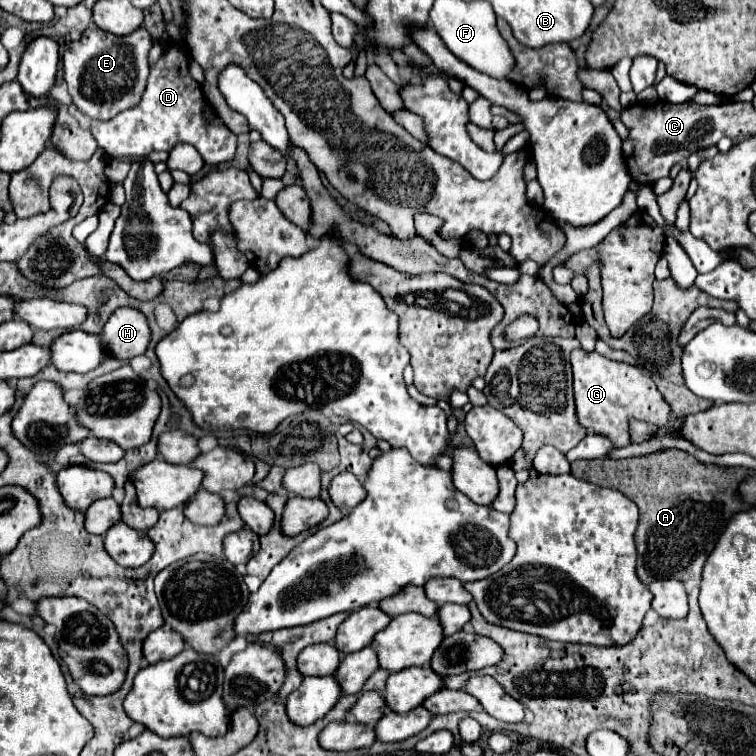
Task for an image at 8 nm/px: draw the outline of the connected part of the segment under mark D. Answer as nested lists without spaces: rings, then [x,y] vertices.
[[[169,47],[151,67],[147,89],[133,109],[127,109],[111,121],[91,121],[91,133],[111,157],[145,157],[151,151],[171,151],[179,141],[191,143],[207,165],[219,165],[235,155],[237,135],[221,119],[205,123],[201,119],[203,93],[199,83],[189,75],[189,55],[183,47]]]

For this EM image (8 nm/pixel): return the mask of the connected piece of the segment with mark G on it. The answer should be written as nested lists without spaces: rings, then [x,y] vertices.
[[[575,349],[571,353],[571,367],[575,389],[575,413],[579,425],[585,429],[593,429],[597,435],[607,435],[613,447],[621,449],[631,445],[631,431],[629,431],[631,419],[651,423],[659,429],[665,429],[669,425],[671,407],[657,391],[653,379],[643,375],[637,365],[611,361],[599,355],[597,351],[587,353],[583,349]]]

